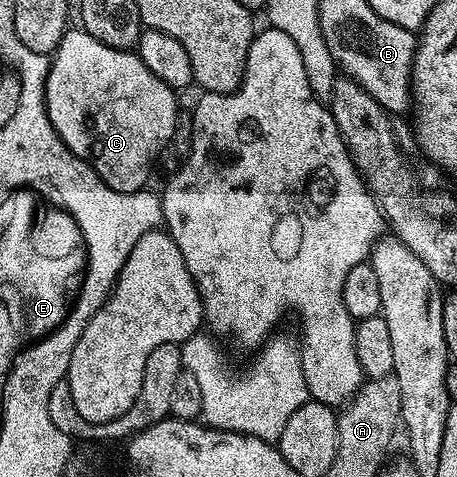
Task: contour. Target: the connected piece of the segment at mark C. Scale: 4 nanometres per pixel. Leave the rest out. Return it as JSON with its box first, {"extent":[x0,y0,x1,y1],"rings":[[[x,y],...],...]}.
{"extent":[46,27,178,193],"rings":[[[81,27],[71,28],[62,36],[46,76],[46,114],[62,144],[72,156],[88,162],[103,183],[121,193],[136,193],[147,188],[146,180],[158,156],[174,137],[174,128],[178,125],[178,97],[171,85],[160,80],[139,59],[137,52],[106,46]]]}

